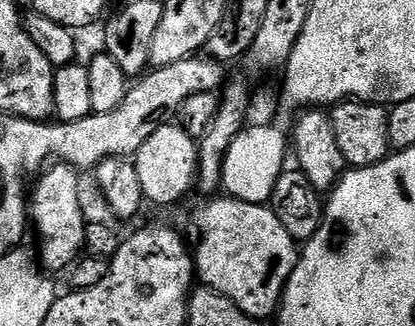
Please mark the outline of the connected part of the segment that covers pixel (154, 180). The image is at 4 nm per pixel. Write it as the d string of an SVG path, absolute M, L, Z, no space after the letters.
M167 125L156 129L144 145L140 145L137 155L133 156L136 173L140 177L140 186L144 188L146 203L155 203L158 207L170 207L178 203L196 187L198 177L199 144L184 129L177 125Z

